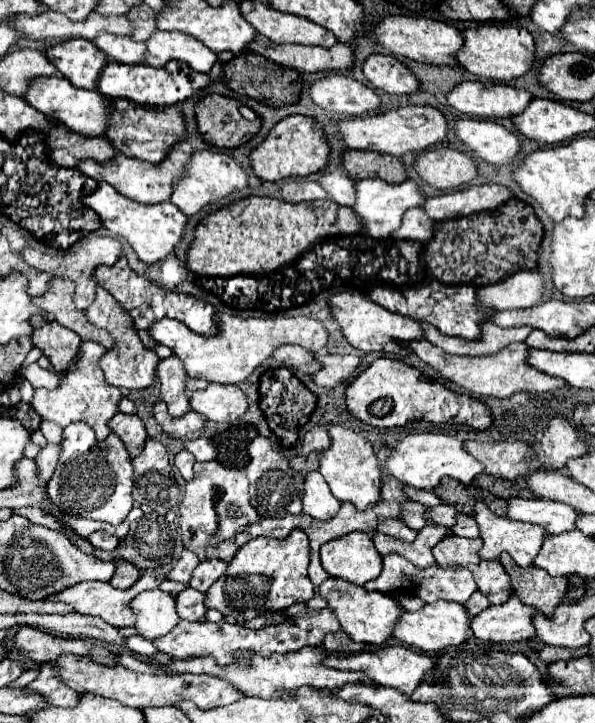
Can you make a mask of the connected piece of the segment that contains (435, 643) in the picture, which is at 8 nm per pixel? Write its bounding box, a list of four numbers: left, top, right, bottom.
[393,600,471,652]

